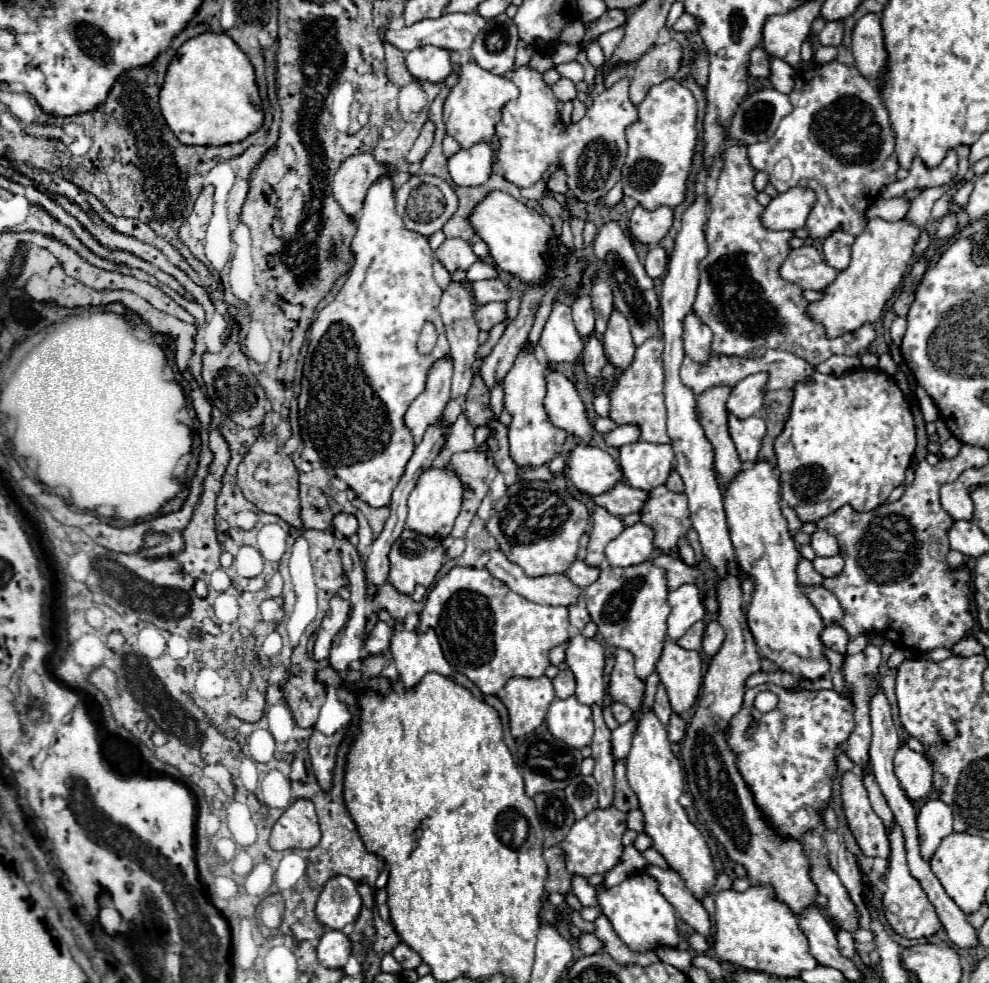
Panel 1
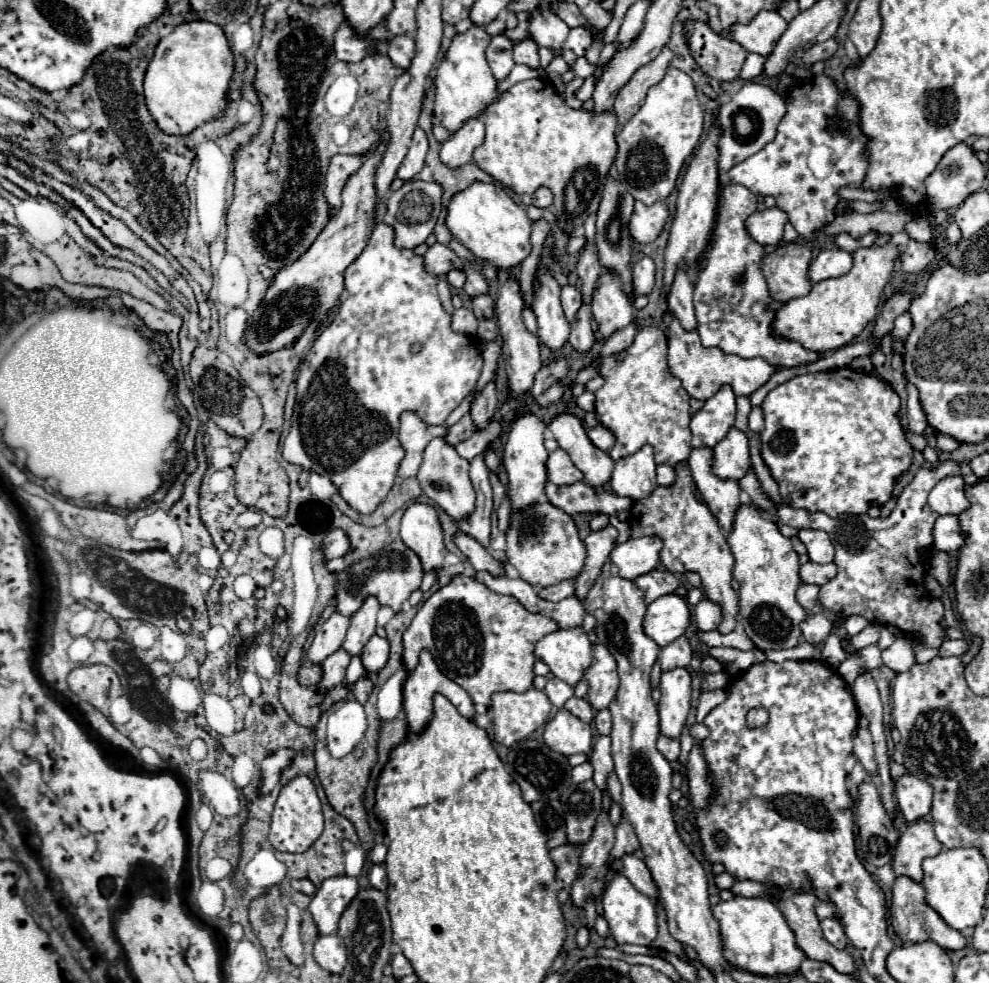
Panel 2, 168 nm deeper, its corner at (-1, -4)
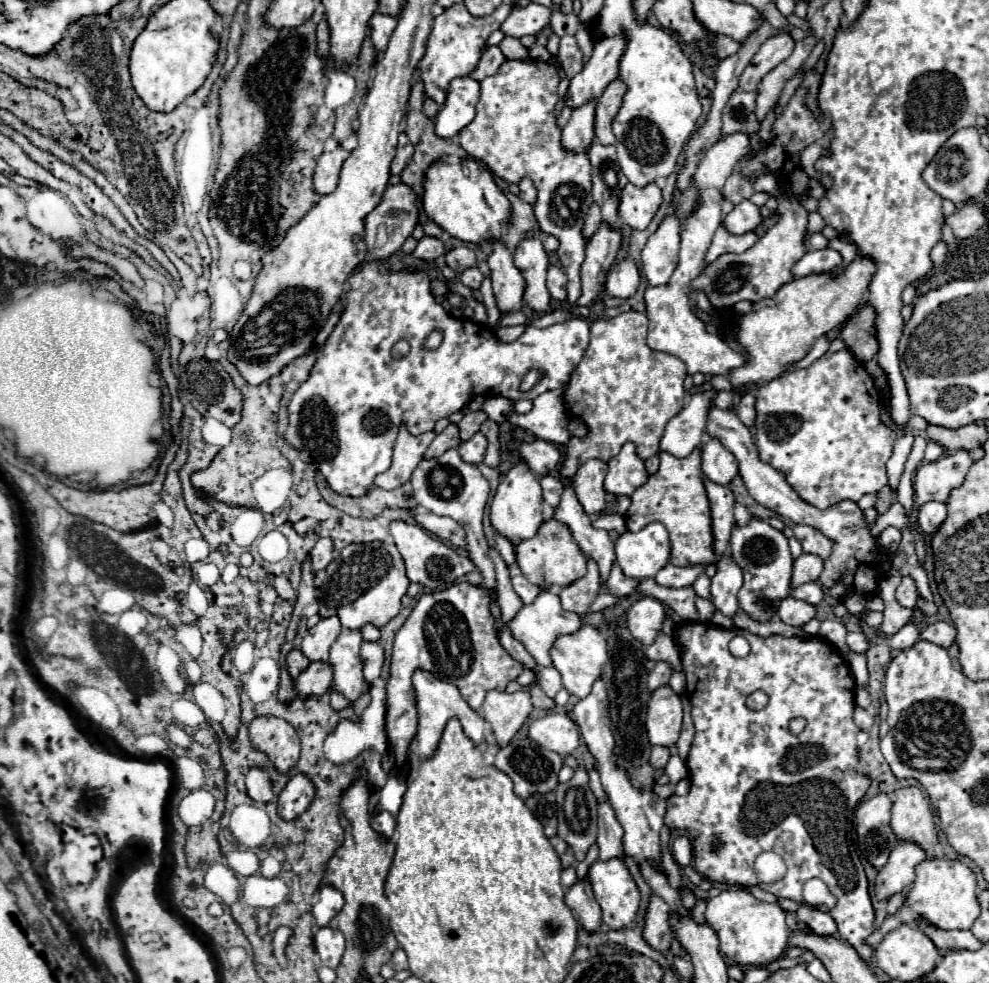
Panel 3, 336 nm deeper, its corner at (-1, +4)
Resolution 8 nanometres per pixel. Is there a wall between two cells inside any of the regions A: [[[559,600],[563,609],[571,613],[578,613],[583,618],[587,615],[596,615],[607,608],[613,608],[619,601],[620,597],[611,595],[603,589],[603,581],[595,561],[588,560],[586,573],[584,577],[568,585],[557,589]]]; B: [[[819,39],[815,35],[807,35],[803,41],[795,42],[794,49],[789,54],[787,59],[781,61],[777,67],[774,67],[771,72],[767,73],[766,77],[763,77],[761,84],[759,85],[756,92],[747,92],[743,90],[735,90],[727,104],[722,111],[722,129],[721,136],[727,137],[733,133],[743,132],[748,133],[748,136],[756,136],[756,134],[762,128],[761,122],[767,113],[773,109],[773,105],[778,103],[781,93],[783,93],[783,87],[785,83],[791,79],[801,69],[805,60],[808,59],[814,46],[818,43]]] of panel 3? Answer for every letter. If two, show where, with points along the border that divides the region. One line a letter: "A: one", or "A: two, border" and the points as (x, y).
A: two, border (604, 590), (588, 607), (588, 614)
B: two, border (756, 92), (754, 114), (760, 122)

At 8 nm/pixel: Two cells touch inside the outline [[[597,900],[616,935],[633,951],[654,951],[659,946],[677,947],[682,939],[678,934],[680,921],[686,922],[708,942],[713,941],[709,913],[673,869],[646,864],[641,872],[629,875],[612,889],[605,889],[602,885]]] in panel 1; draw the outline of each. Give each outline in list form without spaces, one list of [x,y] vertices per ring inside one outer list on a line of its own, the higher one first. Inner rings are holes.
[[[656,865],[643,866],[643,874],[651,877],[658,884],[658,892],[674,907],[675,914],[681,922],[686,922],[694,932],[702,934],[712,943],[709,913],[702,902],[694,897],[684,881],[673,869],[662,869]]]
[[[642,871],[629,875],[620,885],[616,885],[612,889],[605,889],[604,885],[602,885],[597,894],[597,900],[602,908],[602,914],[610,921],[616,935],[633,951],[654,951],[659,946],[673,948],[677,947],[682,939],[680,938],[680,934],[678,934],[680,920],[679,916],[675,914],[674,907],[658,892],[658,884],[655,880],[643,874]]]

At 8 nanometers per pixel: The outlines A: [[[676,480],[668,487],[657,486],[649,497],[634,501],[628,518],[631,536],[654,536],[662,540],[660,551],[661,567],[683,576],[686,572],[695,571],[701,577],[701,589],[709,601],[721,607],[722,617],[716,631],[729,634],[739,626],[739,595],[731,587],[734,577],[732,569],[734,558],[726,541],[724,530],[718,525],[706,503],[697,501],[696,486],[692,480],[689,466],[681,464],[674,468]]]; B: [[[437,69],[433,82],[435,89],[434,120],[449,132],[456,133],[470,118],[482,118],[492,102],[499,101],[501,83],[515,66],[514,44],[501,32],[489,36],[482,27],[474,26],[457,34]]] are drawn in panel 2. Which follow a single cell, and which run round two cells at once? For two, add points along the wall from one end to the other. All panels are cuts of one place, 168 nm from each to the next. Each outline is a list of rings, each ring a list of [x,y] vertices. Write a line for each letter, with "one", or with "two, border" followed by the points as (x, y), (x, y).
A: one
B: two, border (491, 36), (484, 54), (492, 75), (500, 83)

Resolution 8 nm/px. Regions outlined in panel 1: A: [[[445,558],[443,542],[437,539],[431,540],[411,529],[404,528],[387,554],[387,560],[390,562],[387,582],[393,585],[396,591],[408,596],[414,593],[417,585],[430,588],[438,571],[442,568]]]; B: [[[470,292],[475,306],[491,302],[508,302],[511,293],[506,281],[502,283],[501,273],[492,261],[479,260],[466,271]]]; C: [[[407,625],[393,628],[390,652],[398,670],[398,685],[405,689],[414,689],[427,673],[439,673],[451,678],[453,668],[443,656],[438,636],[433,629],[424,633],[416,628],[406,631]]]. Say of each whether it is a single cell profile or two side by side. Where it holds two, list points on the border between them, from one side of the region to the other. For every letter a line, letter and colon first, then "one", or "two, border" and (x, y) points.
A: one
B: two, border (500, 277), (481, 278), (470, 283)
C: one

